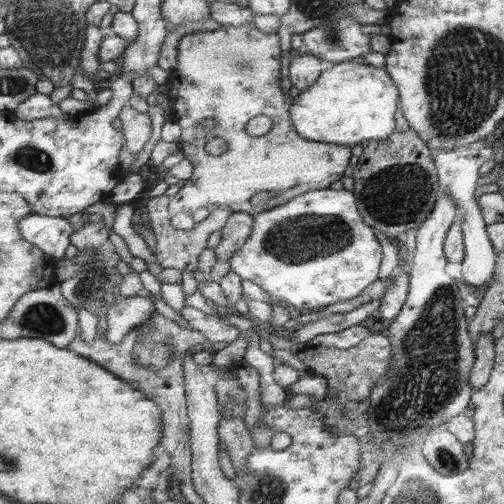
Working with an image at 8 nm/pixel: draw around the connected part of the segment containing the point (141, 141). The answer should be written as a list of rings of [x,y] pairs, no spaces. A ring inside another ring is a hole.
[[[125,106],[118,118],[126,136],[125,145],[131,154],[140,154],[141,150],[152,144],[153,125],[148,112],[139,112],[131,106]]]

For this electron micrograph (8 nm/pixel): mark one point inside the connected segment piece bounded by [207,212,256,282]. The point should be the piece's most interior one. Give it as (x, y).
(239, 228)

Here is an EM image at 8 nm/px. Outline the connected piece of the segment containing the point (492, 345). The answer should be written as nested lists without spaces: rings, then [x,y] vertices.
[[[492,333],[479,335],[479,343],[476,346],[477,360],[469,381],[472,382],[475,390],[486,386],[491,378],[496,358],[496,341]]]

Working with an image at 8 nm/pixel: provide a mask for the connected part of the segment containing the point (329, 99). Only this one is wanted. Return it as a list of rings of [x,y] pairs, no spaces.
[[[348,61],[323,70],[313,86],[299,92],[293,100],[292,118],[303,138],[353,147],[391,137],[397,131],[399,110],[400,87],[386,68]]]

